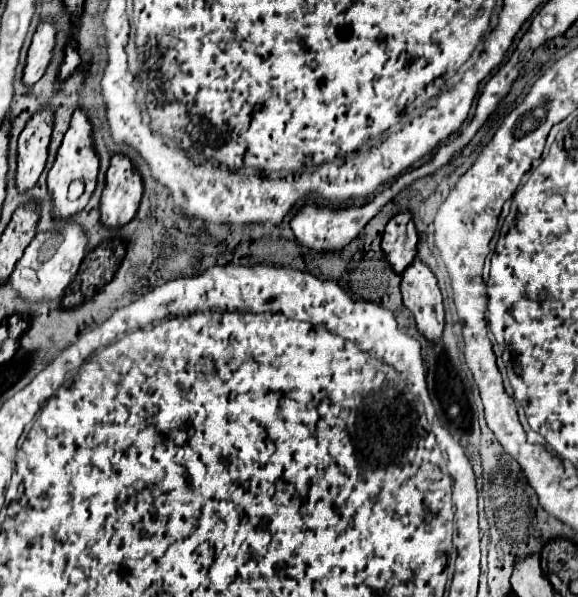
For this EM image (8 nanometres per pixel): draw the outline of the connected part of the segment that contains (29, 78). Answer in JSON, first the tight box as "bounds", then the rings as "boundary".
{"bounds":[23,21,57,85],"boundary":[[[41,21],[37,25],[37,31],[33,35],[29,53],[27,53],[27,67],[23,75],[25,85],[33,85],[41,79],[41,75],[47,71],[53,49],[55,49],[55,35],[57,35],[57,23]]]}

